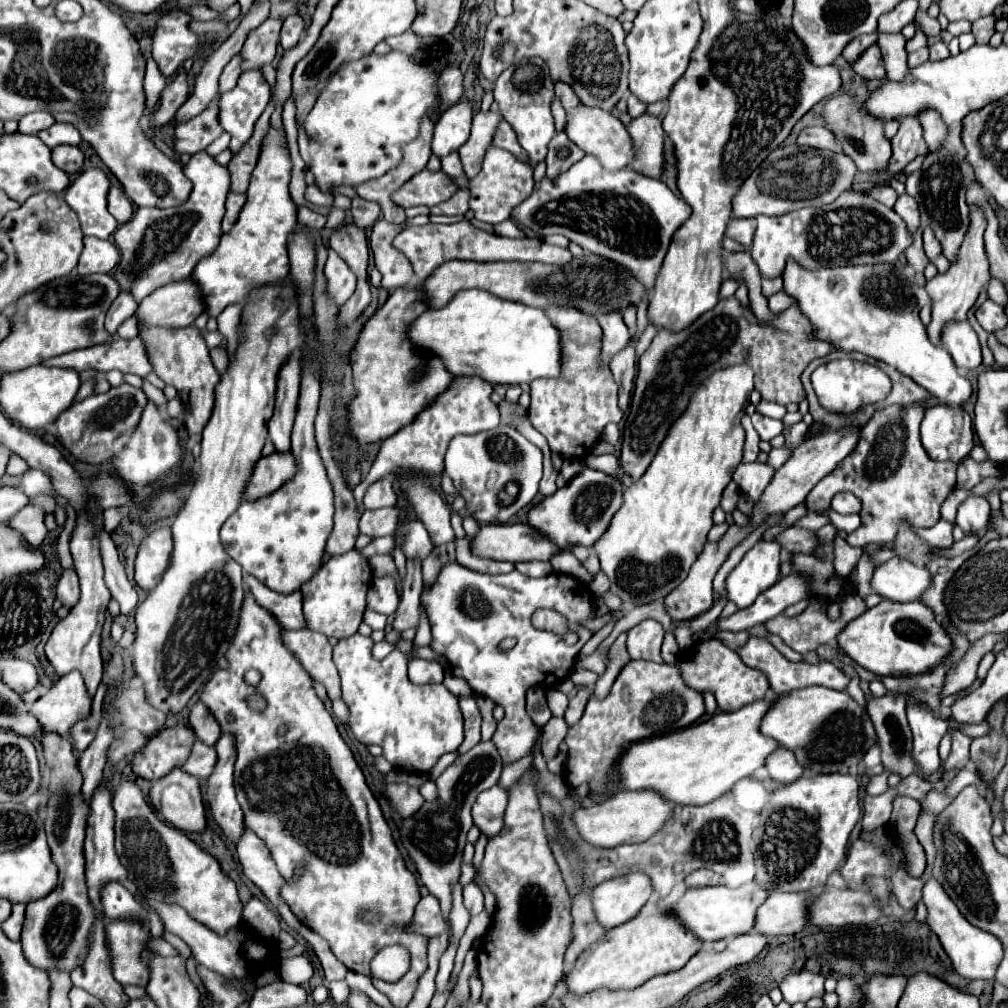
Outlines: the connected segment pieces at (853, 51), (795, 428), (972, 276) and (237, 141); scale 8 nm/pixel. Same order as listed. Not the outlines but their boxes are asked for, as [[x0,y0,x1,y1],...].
[[844,33,876,63],[784,421,808,449],[926,205,990,347],[220,71,270,153]]

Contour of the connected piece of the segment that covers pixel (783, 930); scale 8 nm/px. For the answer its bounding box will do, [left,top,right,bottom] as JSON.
[752,893,810,937]

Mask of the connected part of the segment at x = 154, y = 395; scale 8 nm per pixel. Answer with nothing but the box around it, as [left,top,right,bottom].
[142,379,166,405]

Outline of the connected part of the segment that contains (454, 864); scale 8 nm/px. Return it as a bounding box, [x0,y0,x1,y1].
[400,741,502,917]

